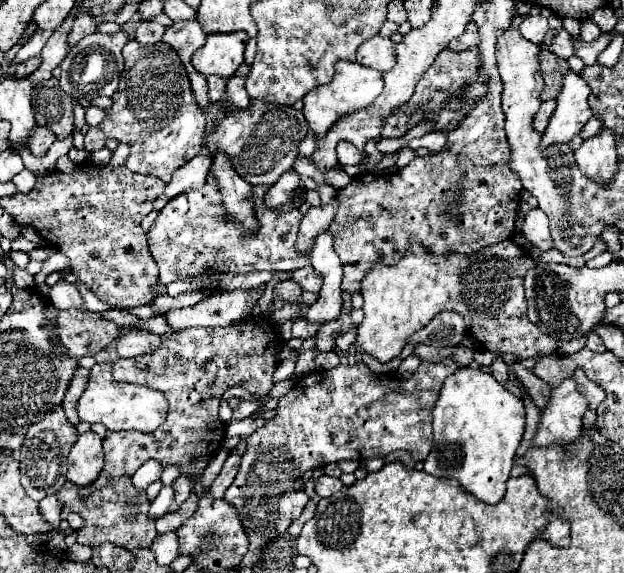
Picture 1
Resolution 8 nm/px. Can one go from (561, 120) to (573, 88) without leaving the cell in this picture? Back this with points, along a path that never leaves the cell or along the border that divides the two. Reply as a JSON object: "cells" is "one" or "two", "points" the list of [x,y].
{"cells":"one","points":[[568,104]]}

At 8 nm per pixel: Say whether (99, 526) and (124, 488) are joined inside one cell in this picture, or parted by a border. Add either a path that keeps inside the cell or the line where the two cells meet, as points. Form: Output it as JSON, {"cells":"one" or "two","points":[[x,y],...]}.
{"cells":"one","points":[[111,519]]}

